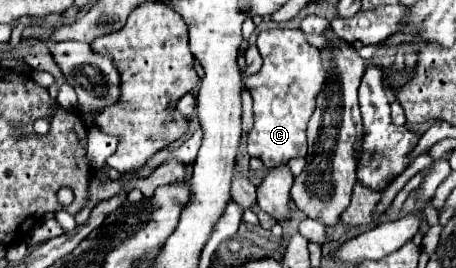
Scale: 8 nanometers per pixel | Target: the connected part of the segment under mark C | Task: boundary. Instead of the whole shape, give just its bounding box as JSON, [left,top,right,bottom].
[244,29,324,169]

